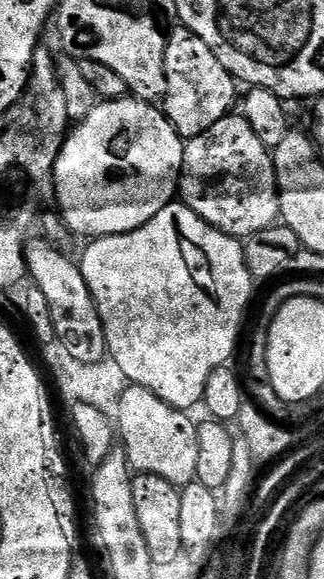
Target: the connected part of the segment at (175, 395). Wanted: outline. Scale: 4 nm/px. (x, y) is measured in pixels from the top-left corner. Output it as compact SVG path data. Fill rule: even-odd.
M173 200L163 206L149 222L142 224L142 228L125 234L93 238L87 245L84 255L78 258L78 265L89 286L89 292L96 302L98 316L101 317L104 325L107 353L118 362L129 383L145 386L147 390L157 394L163 402L170 404L176 410L188 412L191 411L191 406L199 407L203 403L210 376L219 366L228 366L231 363L232 353L236 350L236 341L240 338L240 325L244 322L244 313L247 312L248 301L252 298L254 279L246 268L241 239L223 234L218 228L214 228L209 222L202 220L189 206L184 205L183 201Z

